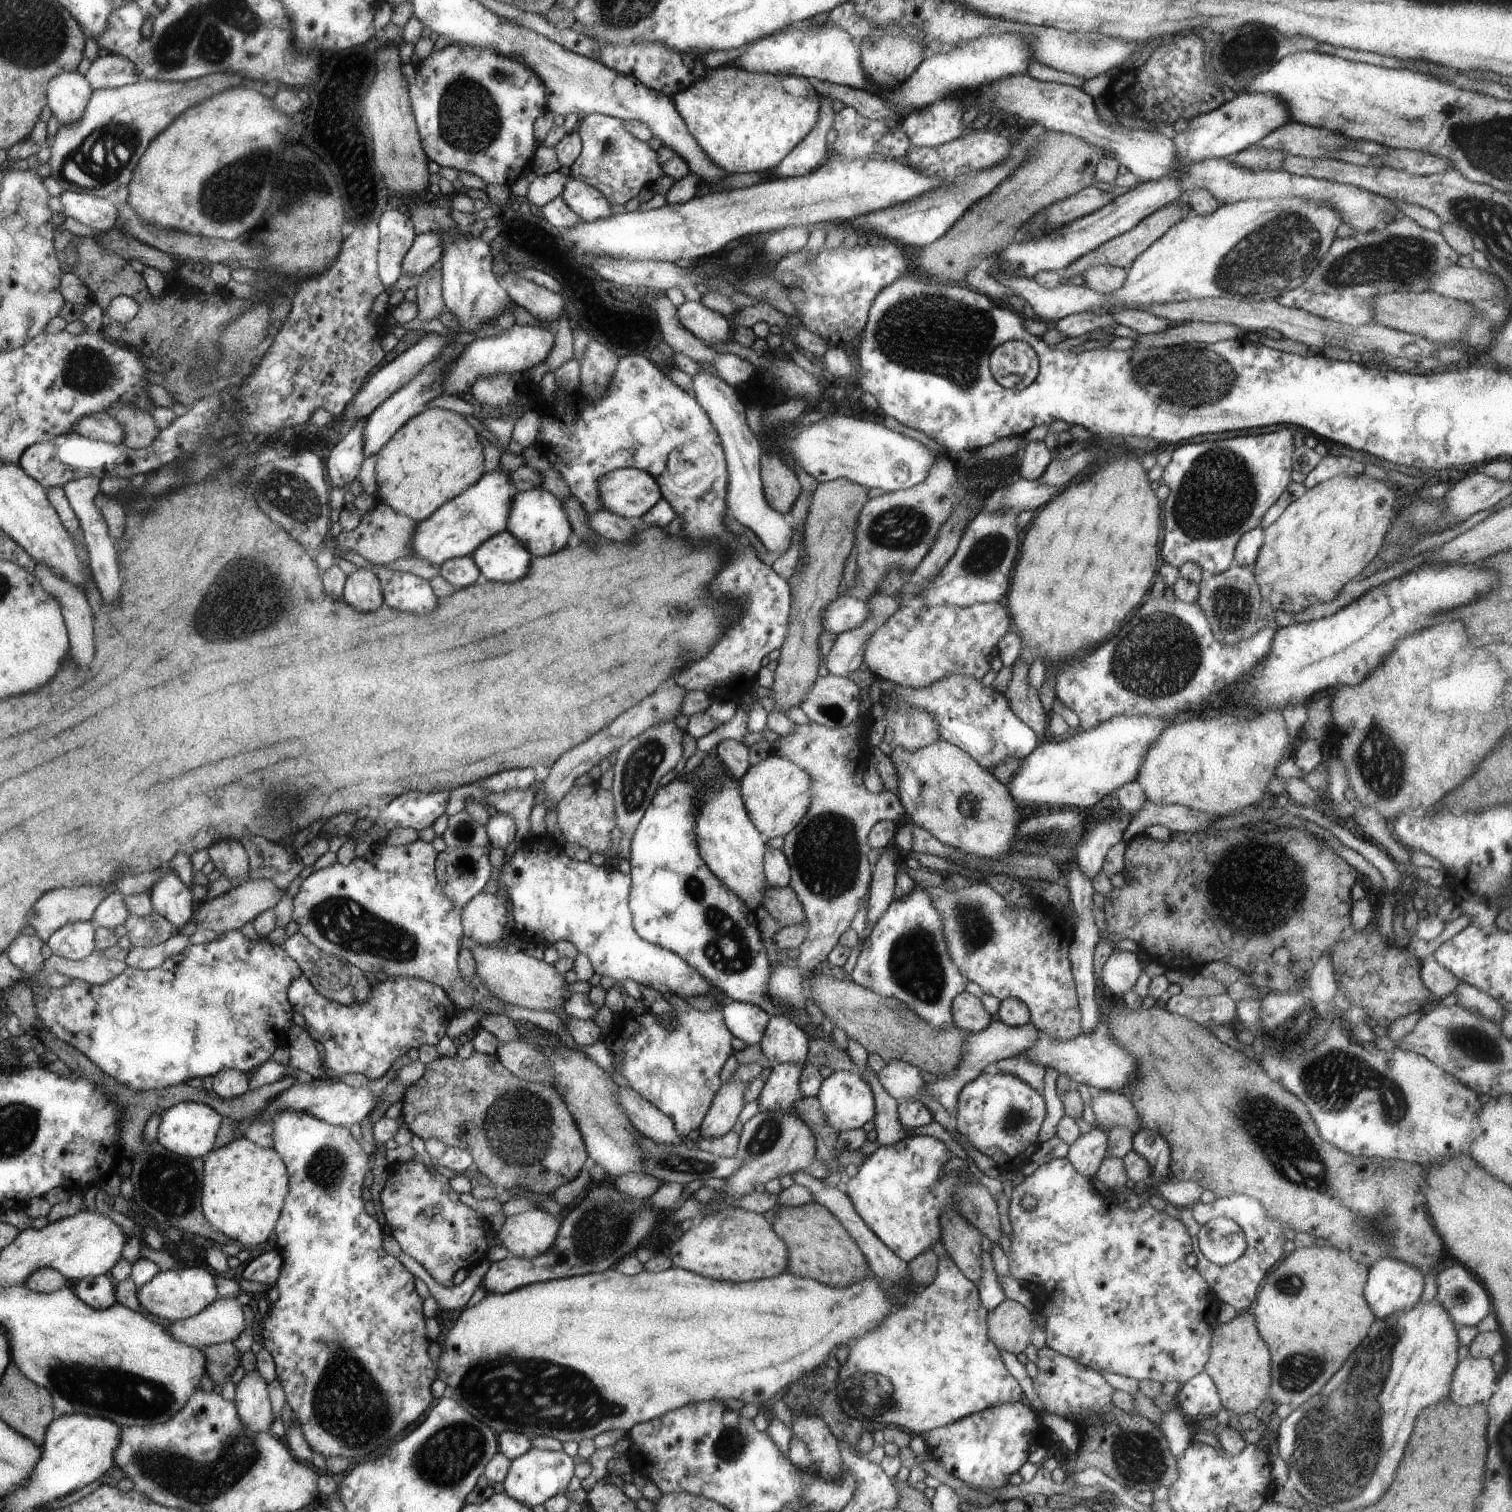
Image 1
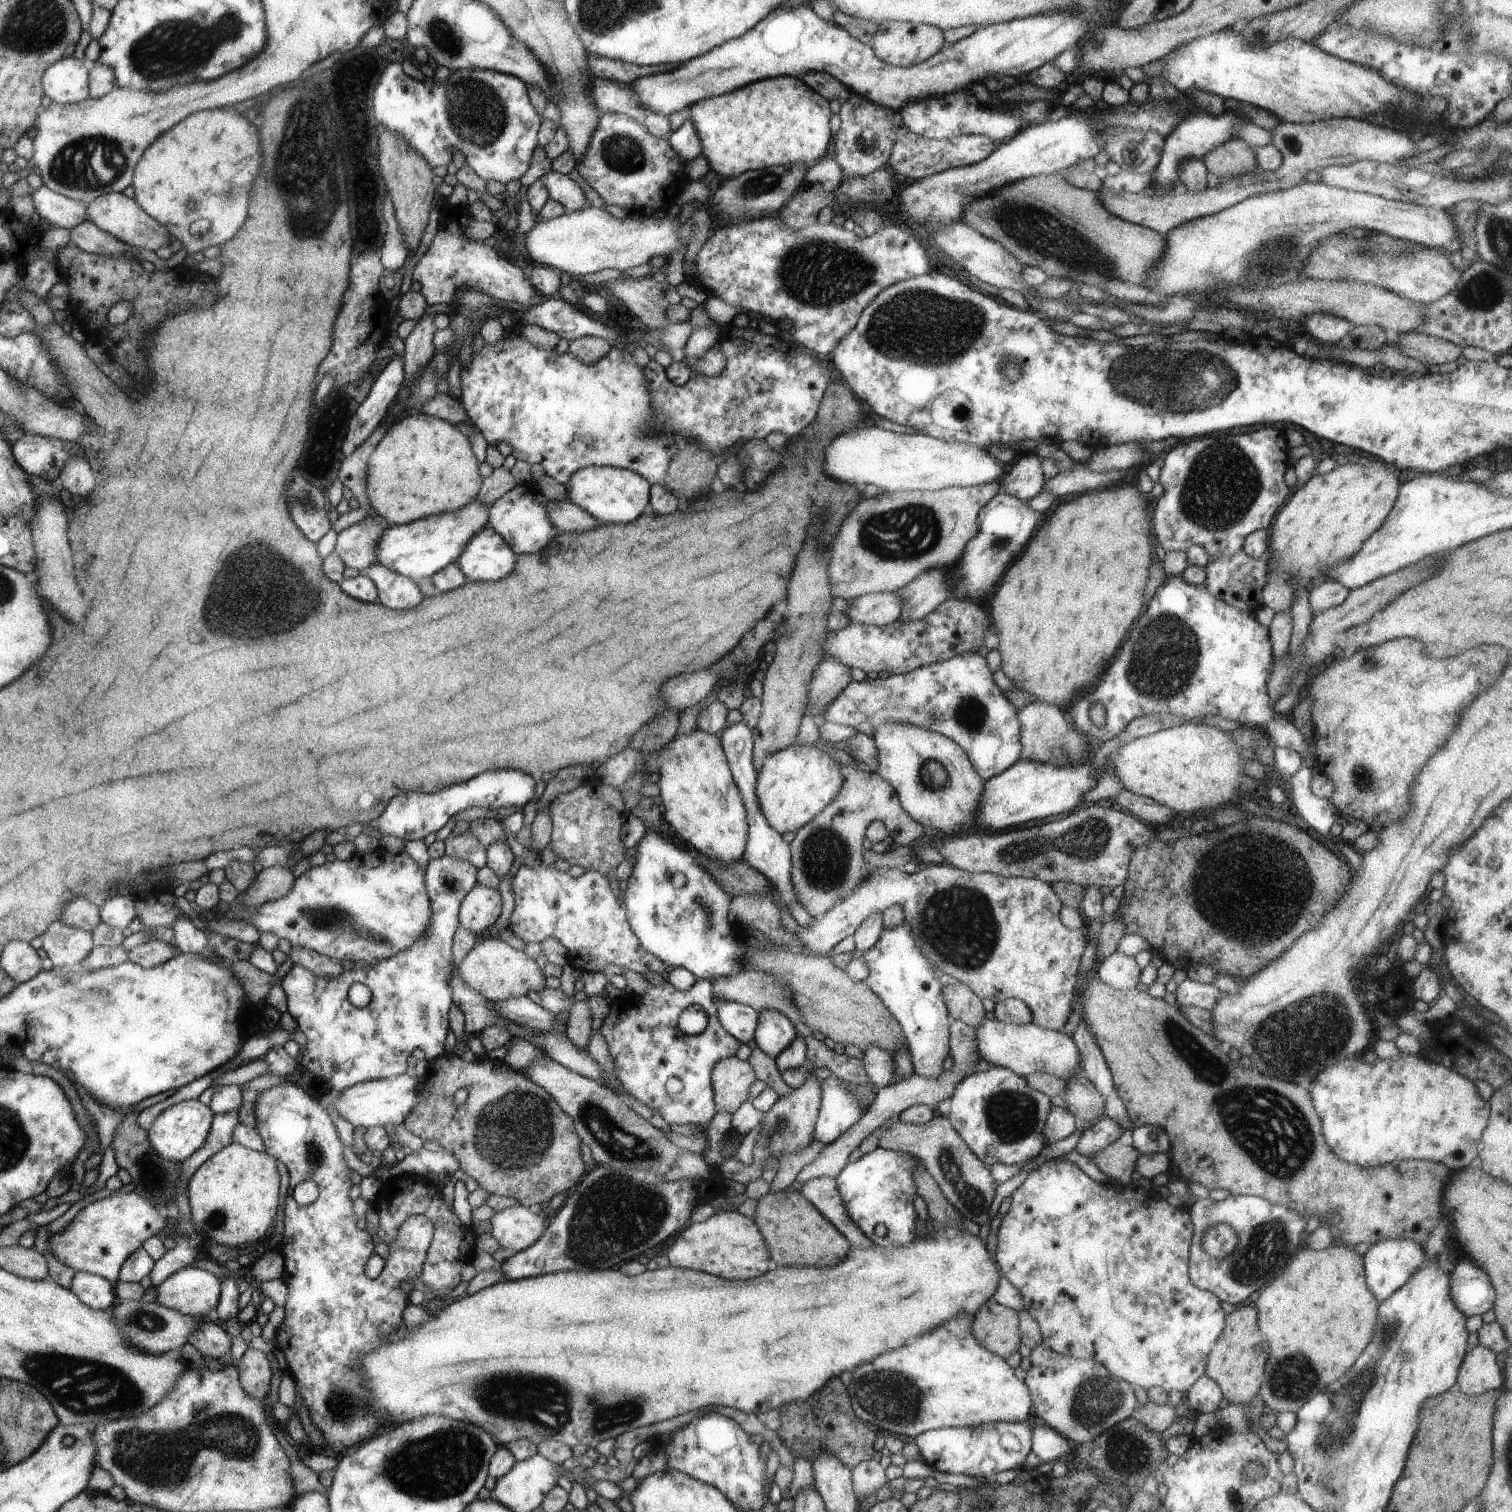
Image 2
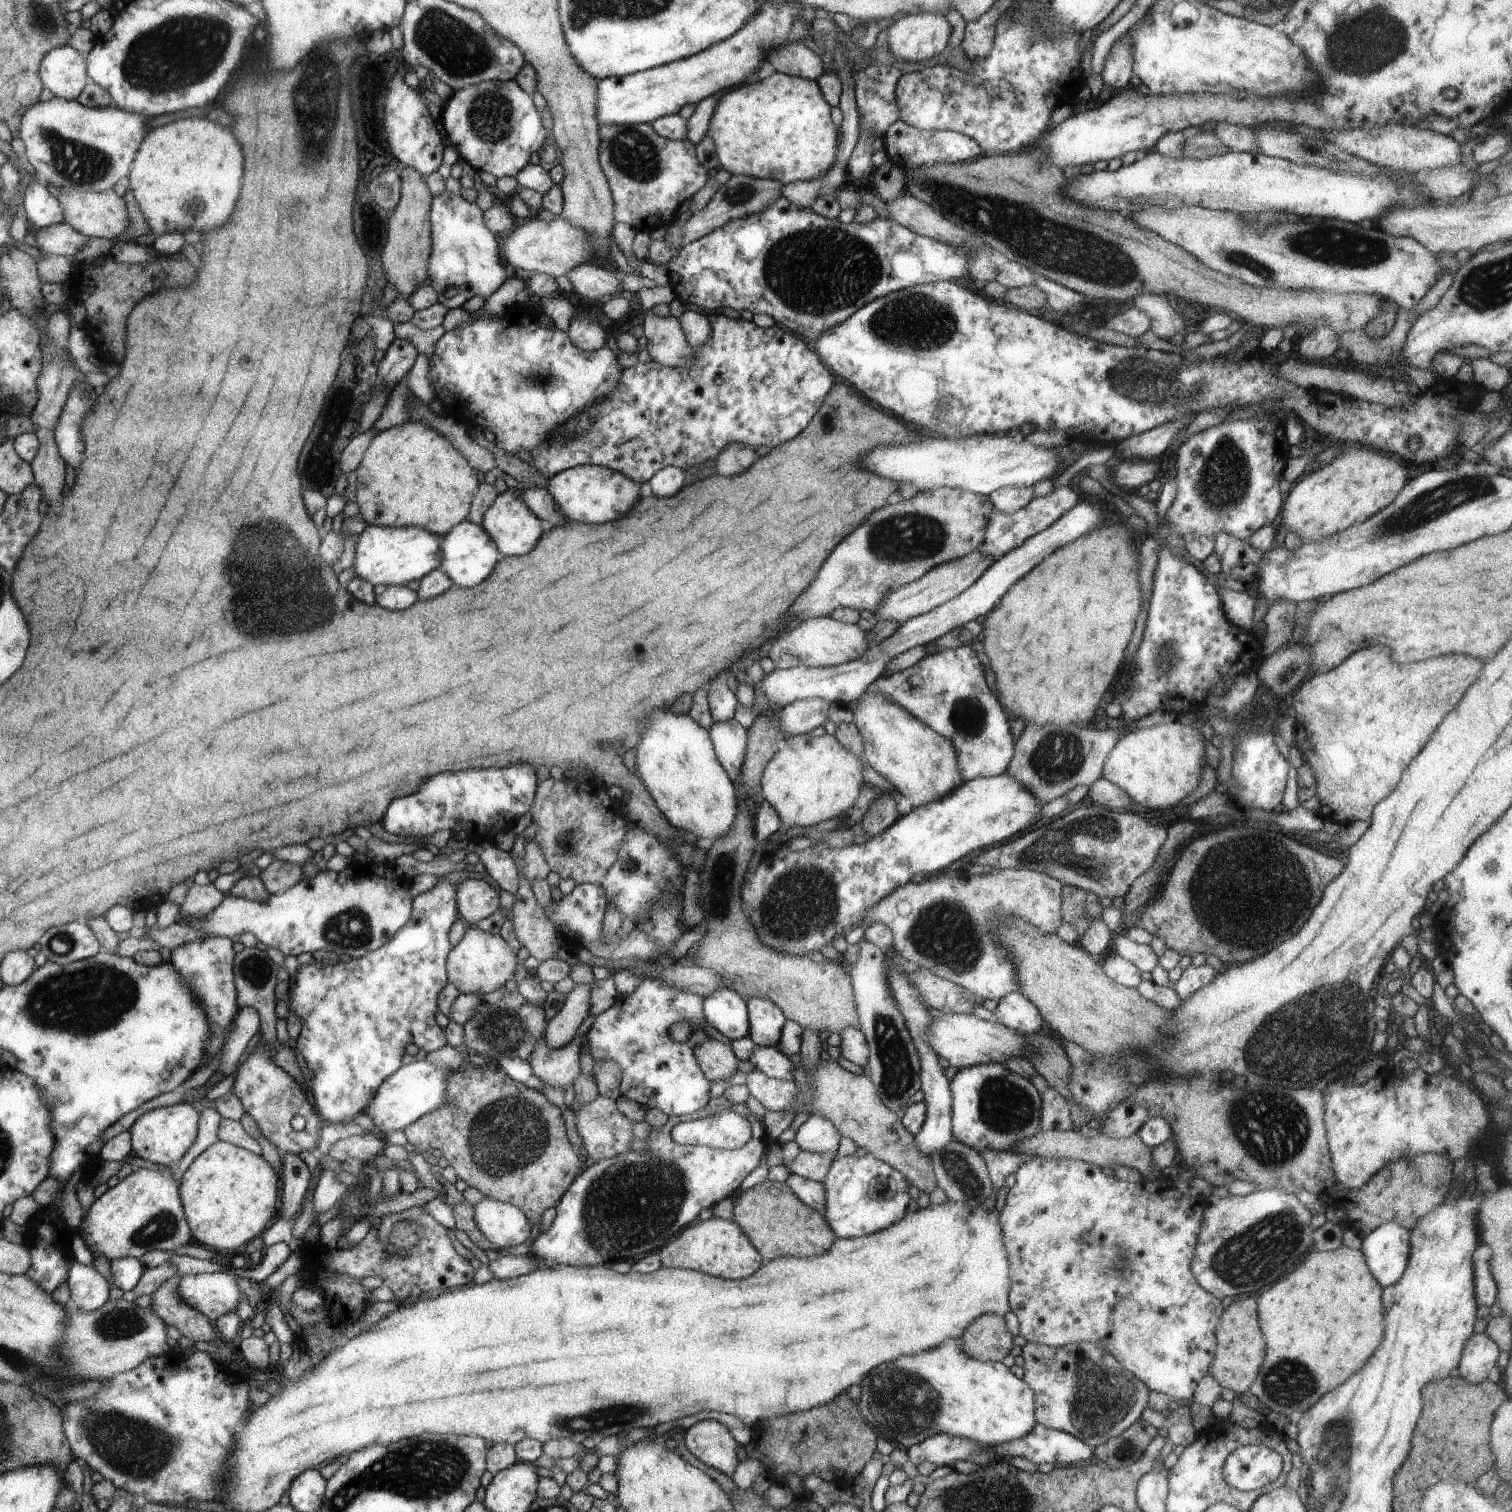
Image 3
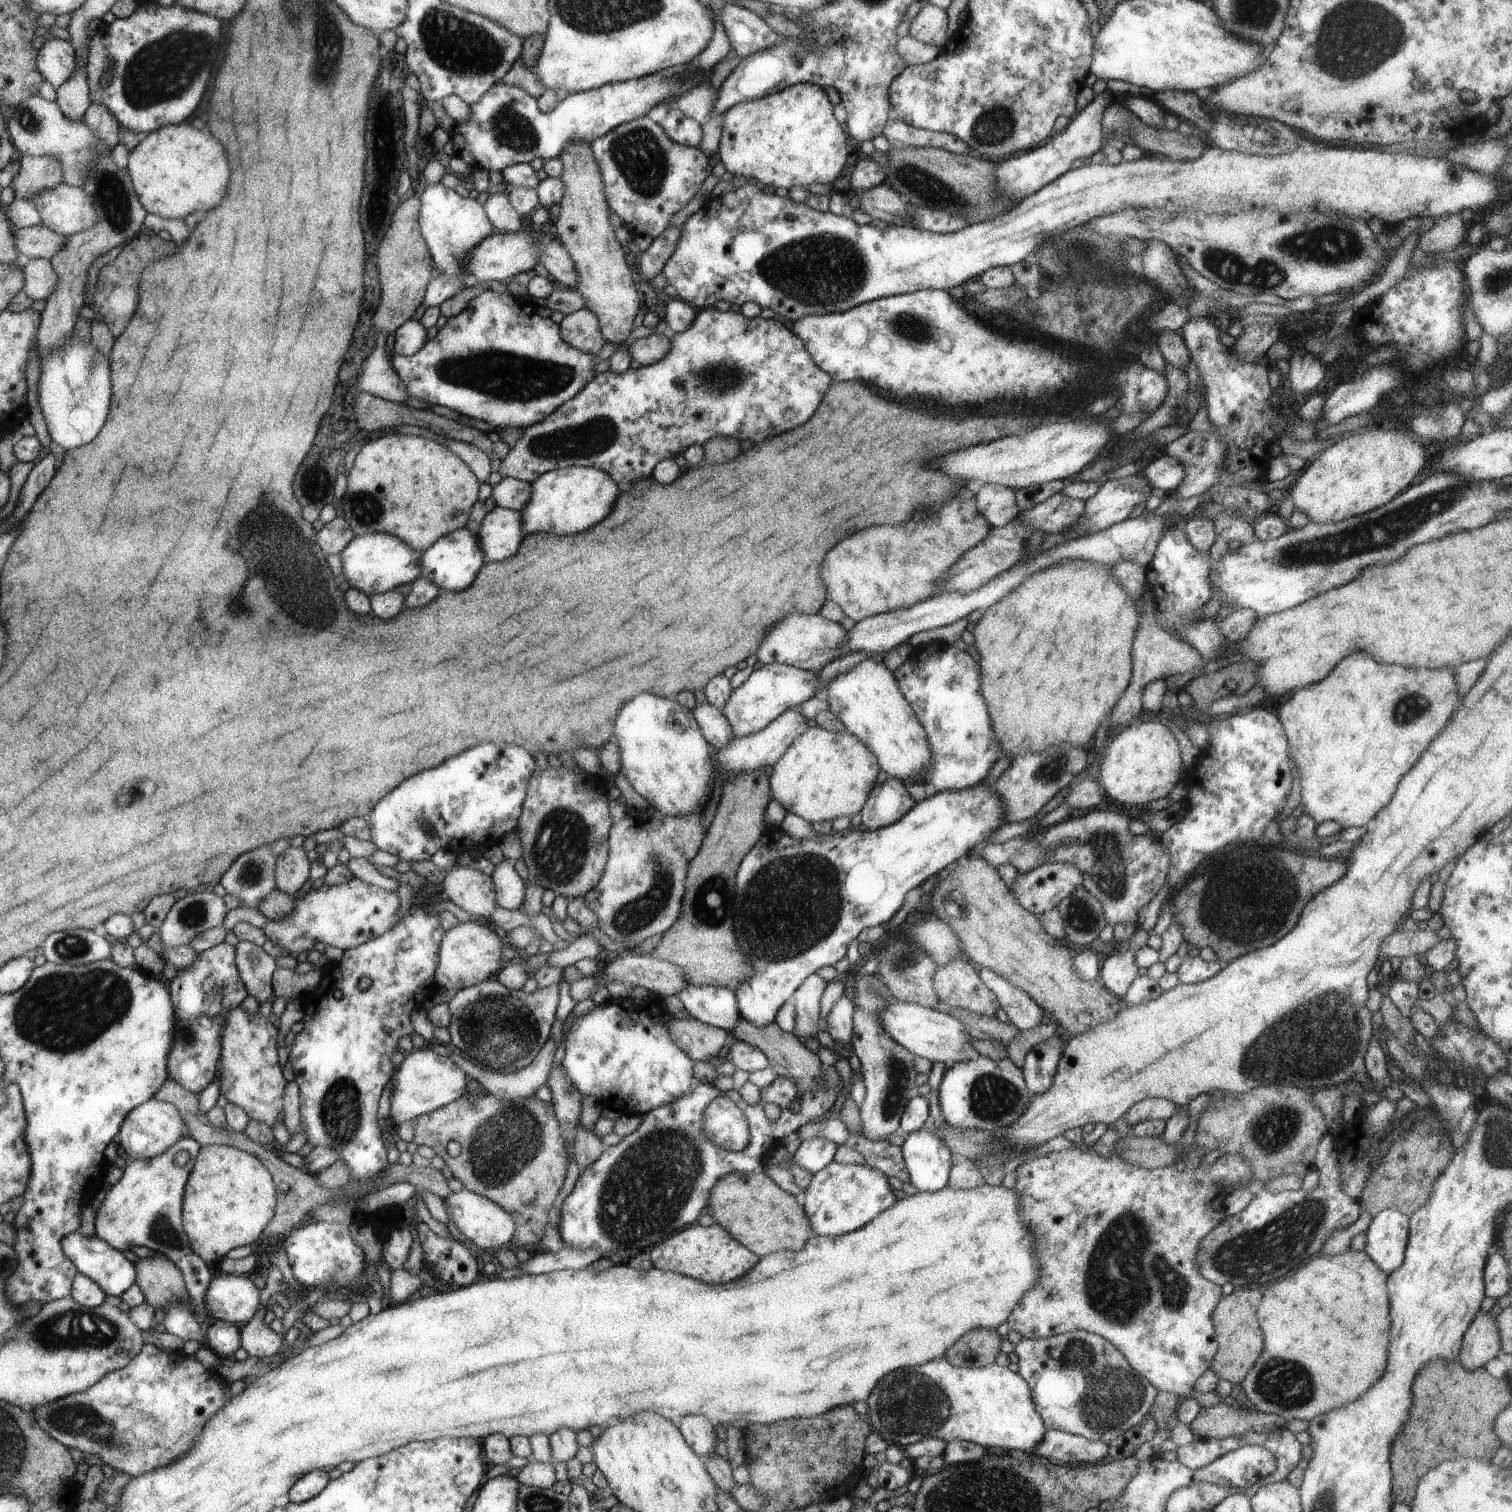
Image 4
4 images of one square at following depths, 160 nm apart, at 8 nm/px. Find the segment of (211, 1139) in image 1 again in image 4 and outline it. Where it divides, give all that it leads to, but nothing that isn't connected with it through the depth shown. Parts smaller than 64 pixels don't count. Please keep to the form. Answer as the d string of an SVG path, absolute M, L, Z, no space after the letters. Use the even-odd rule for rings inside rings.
M152 1097L150 1101L143 1102L142 1105L128 1113L126 1120L123 1122L123 1128L119 1130L117 1143L132 1160L148 1160L160 1156L170 1149L175 1142L185 1136L186 1130L186 1120L172 1103L165 1103Z

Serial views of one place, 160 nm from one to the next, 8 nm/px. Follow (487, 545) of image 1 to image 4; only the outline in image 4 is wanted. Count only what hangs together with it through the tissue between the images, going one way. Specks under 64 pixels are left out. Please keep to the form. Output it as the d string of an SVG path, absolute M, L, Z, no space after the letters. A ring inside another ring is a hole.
M468 527L459 528L443 536L427 548L422 556L423 576L433 580L442 591L460 592L468 588L476 580L476 574L482 572L485 564L487 564L486 555L479 541L479 535Z

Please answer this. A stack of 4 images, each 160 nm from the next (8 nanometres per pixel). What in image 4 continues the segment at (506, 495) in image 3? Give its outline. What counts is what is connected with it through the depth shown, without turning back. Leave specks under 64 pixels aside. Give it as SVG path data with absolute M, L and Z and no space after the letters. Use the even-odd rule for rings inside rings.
M498 505L484 515L477 534L487 562L498 562L518 554L528 536L523 526L523 514Z

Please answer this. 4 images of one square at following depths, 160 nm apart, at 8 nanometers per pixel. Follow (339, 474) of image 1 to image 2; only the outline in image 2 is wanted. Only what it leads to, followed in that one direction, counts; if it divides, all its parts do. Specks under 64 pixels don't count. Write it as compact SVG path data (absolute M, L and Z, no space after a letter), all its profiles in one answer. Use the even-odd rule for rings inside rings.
M395 354L382 370L372 386L366 400L355 410L348 424L348 433L342 444L341 458L344 460L362 446L372 432L388 416L388 410L396 402L396 396L404 383L405 365L402 356Z

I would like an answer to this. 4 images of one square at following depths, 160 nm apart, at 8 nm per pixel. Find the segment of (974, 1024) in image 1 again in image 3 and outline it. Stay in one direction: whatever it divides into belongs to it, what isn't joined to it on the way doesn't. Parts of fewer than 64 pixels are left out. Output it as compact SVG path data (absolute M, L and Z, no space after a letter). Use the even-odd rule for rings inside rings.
M921 967L907 977L917 986L928 1008L937 1013L972 1015L978 1004L973 1003L963 991L963 987L932 974Z

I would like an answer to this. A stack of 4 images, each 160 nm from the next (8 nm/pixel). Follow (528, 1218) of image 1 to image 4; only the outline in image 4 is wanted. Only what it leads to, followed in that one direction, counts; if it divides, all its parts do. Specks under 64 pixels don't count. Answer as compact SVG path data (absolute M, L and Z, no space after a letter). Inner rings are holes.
M468 1189L459 1192L451 1192L444 1204L449 1218L456 1223L457 1227L467 1238L472 1240L480 1248L490 1250L494 1247L503 1247L512 1242L515 1236L516 1223L512 1215L508 1214L499 1203L492 1202L483 1195L477 1195Z

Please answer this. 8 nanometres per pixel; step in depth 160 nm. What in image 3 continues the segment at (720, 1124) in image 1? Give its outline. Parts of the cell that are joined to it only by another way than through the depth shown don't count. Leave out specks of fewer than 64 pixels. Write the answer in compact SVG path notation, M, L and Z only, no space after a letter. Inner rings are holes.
M710 1037L695 1048L699 1065L711 1082L728 1083L731 1076L739 1070L740 1062L732 1047Z

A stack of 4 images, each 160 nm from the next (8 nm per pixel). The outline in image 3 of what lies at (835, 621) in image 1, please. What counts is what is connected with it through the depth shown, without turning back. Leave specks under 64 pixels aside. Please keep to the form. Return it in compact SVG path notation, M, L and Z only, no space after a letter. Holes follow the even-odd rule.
M978 548L962 558L939 564L923 574L918 580L887 594L887 597L884 597L884 600L878 605L878 608L872 612L873 616L877 619L877 622L896 621L905 623L911 618L930 612L933 608L956 598L961 592L972 586L993 562L993 559L983 555Z

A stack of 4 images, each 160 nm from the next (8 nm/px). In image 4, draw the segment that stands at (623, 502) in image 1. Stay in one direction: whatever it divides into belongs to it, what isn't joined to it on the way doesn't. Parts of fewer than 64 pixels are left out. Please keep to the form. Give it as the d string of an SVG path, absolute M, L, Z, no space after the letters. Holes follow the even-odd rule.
M564 467L545 472L532 485L531 497L523 511L523 526L530 533L574 534L576 530L588 530L600 524L614 508L616 498L622 493L622 488L607 472L592 467Z

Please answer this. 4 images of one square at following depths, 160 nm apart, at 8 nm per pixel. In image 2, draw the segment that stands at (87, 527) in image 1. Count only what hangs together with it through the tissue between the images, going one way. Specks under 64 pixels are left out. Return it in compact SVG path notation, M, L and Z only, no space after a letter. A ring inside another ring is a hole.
M72 456L71 461L64 466L57 484L60 489L70 492L72 498L76 498L76 496L86 496L88 492L92 492L96 480L86 458Z

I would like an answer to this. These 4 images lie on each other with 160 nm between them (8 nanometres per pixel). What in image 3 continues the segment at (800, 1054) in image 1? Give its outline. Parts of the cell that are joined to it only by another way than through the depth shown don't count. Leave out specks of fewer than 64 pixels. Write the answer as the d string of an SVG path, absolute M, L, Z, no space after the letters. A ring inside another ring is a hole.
M749 998L749 1037L758 1047L776 1047L783 1034L787 1017L776 1003L761 998Z

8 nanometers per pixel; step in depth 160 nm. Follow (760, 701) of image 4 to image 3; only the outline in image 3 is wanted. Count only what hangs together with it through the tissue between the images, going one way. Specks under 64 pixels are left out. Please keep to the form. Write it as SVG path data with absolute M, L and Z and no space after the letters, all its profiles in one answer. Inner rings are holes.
M1080 502L1080 504L1073 506L1048 528L1038 534L1031 535L1024 541L1022 546L1011 550L1008 554L994 561L972 586L969 586L956 598L946 601L944 604L933 608L930 612L901 623L899 629L891 637L875 643L858 660L829 667L805 667L800 665L785 669L775 668L771 674L764 675L759 682L766 694L766 698L768 698L770 709L763 711L757 708L756 703L753 708L748 708L738 703L738 708L736 708L733 718L748 730L762 713L766 715L774 707L784 708L786 705L800 699L816 697L836 702L842 706L850 706L867 692L868 686L882 674L886 664L894 656L898 656L898 654L902 654L902 652L914 648L914 646L936 641L942 635L954 630L954 628L988 614L1012 585L1015 585L1020 578L1028 574L1029 570L1042 562L1051 552L1054 552L1060 546L1064 546L1064 544L1068 544L1068 542L1074 542L1080 535L1093 531L1098 523L1104 523L1100 512L1098 506L1093 506L1088 502Z

